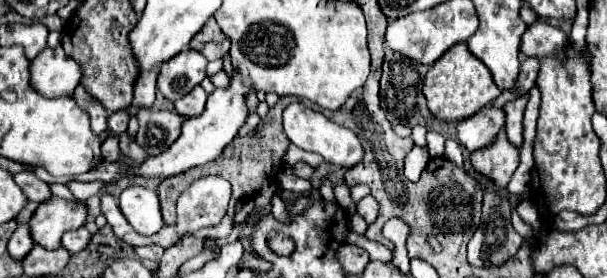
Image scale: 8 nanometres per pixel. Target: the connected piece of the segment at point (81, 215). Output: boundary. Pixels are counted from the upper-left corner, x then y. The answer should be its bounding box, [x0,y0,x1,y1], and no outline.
[29,196,87,250]

